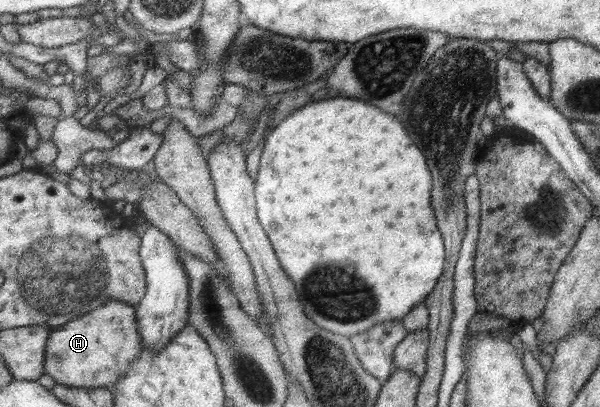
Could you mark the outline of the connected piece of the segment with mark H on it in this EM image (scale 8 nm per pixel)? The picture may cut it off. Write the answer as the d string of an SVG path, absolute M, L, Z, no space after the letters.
M111 299L89 313L52 329L43 350L43 374L52 377L55 384L112 390L142 350L136 327L136 309Z

